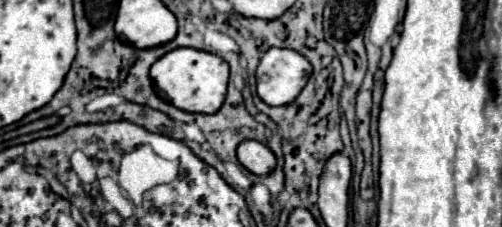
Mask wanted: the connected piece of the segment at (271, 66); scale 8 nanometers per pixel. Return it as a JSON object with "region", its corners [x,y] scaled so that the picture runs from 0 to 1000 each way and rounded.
{"region":[[[574,211],[534,220],[510,308],[514,423],[534,467],[570,467],[594,432],[622,326],[618,273]]]}

